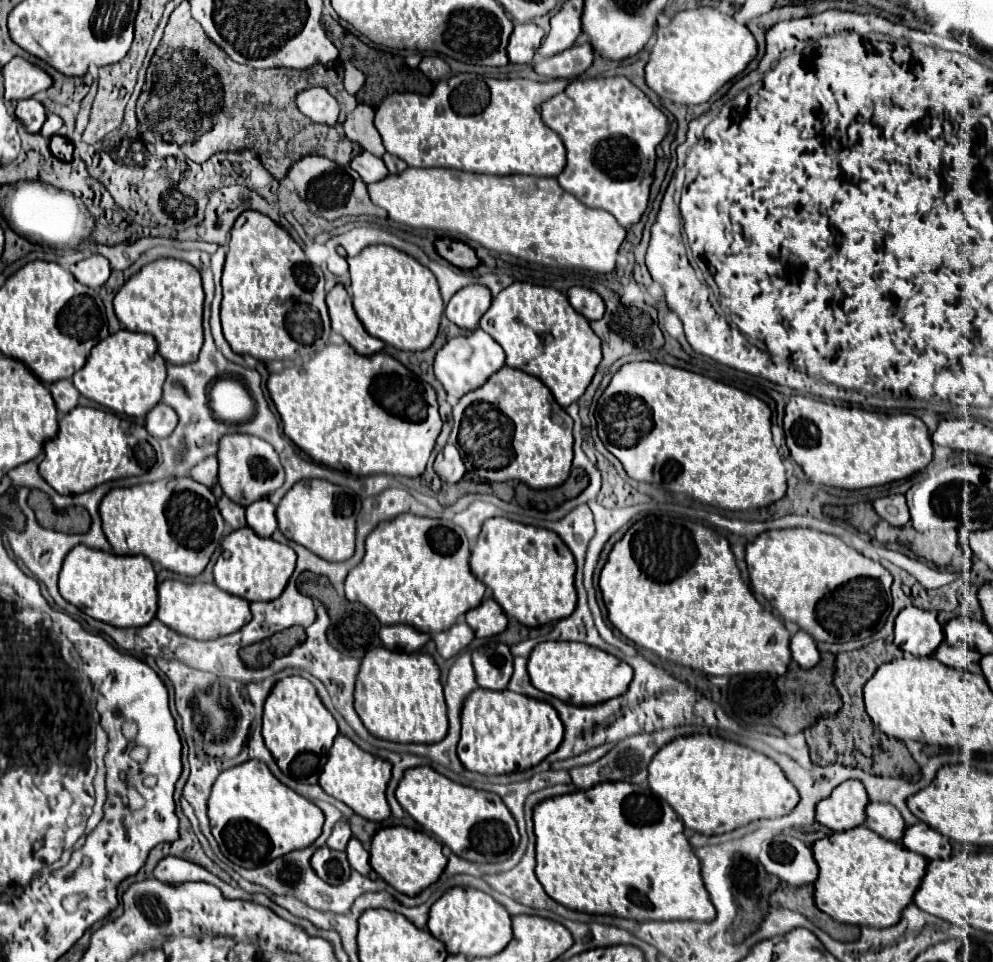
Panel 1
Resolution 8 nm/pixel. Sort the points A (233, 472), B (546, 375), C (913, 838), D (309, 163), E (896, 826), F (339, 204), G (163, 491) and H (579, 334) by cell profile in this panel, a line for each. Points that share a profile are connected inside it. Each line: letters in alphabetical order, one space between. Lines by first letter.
A
B H
C
D F
E
G

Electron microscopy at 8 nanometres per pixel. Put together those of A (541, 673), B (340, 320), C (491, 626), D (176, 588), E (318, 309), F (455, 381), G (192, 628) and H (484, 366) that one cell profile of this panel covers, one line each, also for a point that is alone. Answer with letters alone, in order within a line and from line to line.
A
B
C
D G
E
F H

